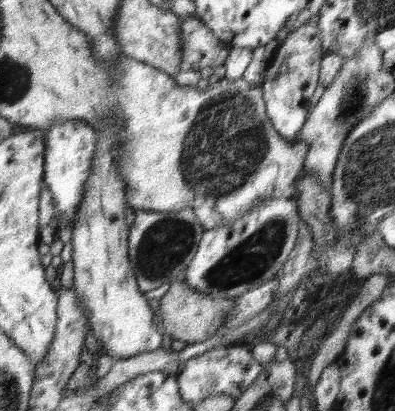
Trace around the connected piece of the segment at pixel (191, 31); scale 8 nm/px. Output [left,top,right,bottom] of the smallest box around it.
[183,16,232,72]

